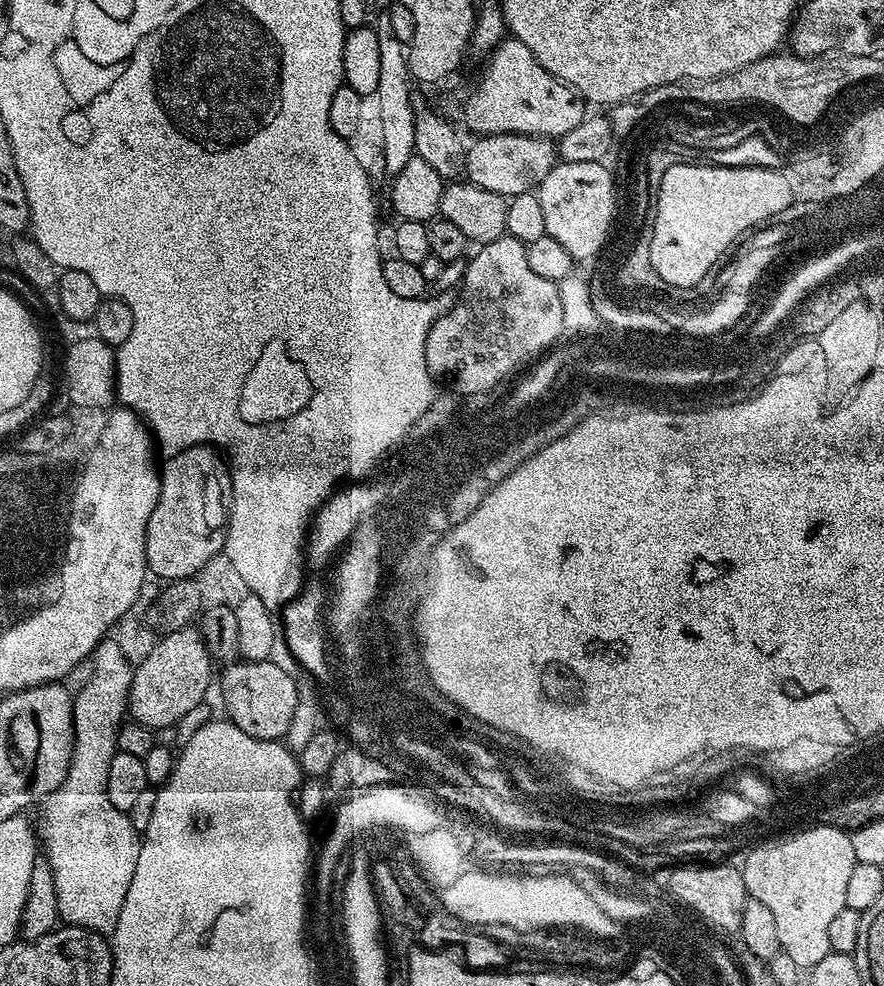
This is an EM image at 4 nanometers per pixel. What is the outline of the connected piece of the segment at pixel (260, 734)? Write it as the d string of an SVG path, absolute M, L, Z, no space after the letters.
M236 658L233 664L228 664L224 668L224 673L220 676L220 696L224 699L224 708L227 719L232 721L242 734L250 734L250 738L259 740L279 740L283 741L288 736L290 722L294 718L294 706L298 706L298 683L297 677L292 677L280 664L275 664L275 659L266 660L246 660Z

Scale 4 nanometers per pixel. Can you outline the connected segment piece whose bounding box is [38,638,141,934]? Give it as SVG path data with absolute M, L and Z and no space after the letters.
M112 638L101 640L93 662L92 677L88 684L81 686L80 693L75 693L72 701L74 750L70 770L66 770L62 786L45 796L39 805L38 840L54 874L54 890L58 890L61 921L65 925L78 924L81 928L91 928L93 932L110 934L114 926L118 926L118 914L122 914L122 902L126 902L126 890L130 890L130 878L134 878L134 866L138 866L141 841L134 826L130 826L127 812L119 812L106 794L106 774L110 774L110 762L118 751L116 732L128 712L128 692L132 688L134 670L127 665L127 659Z

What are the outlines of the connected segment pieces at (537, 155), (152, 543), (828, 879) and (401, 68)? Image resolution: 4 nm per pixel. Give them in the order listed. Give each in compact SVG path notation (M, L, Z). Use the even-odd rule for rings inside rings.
M495 132L493 136L480 136L473 144L467 145L467 156L463 171L469 184L482 186L482 190L494 190L494 194L505 198L511 198L518 194L536 192L540 183L550 174L550 170L558 163L558 148L551 139L543 136L527 136L526 134L514 134L513 132Z
M199 444L173 452L167 459L159 469L160 493L144 534L148 572L161 582L195 577L212 558L223 553L228 509L232 506L230 464L215 447Z
M820 824L800 832L797 836L789 835L787 840L776 844L776 848L764 848L764 852L756 852L756 856L748 859L749 897L757 899L774 914L774 926L778 926L778 942L780 951L788 954L801 970L810 970L826 954L832 951L828 935L830 921L834 914L842 910L846 902L846 885L856 865L856 855L852 845L852 837L840 828L832 828L829 824Z
M386 14L374 21L374 27L378 34L378 51L382 54L382 74L378 78L378 90L374 97L374 103L380 110L380 136L384 139L384 168L389 177L397 176L410 162L410 158L416 155L415 148L415 116L417 109L412 106L412 87L414 81L411 72L408 71L408 53L406 45L398 42L394 35L394 29L390 26L390 18Z

